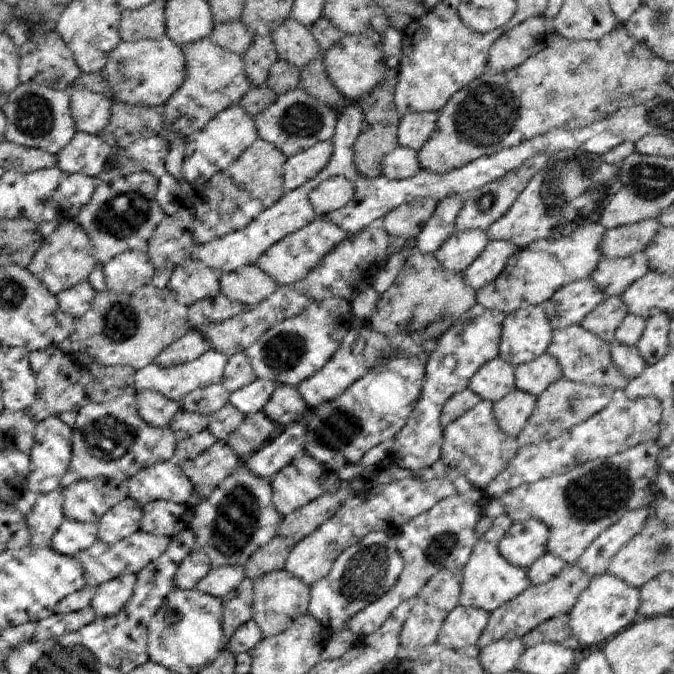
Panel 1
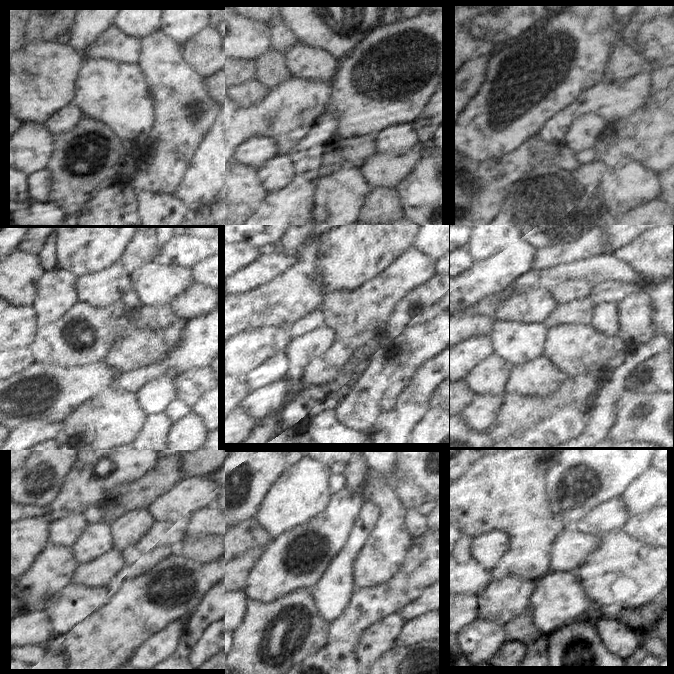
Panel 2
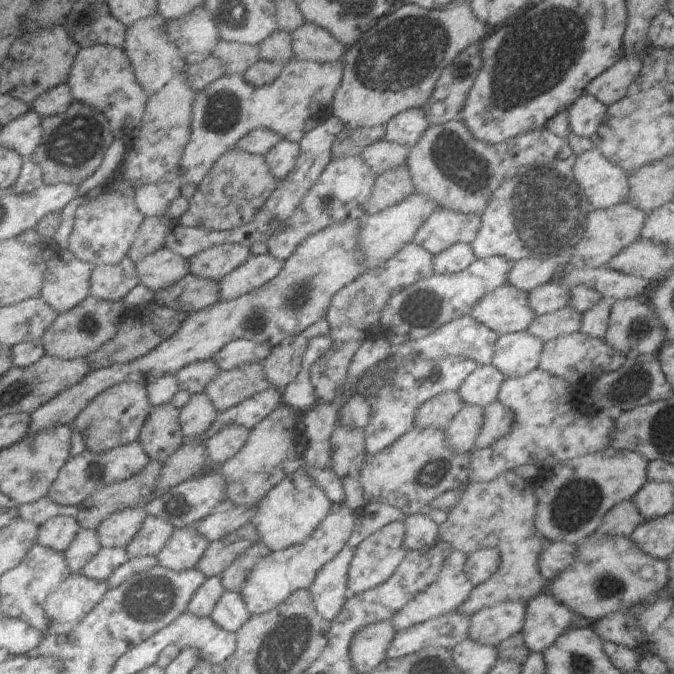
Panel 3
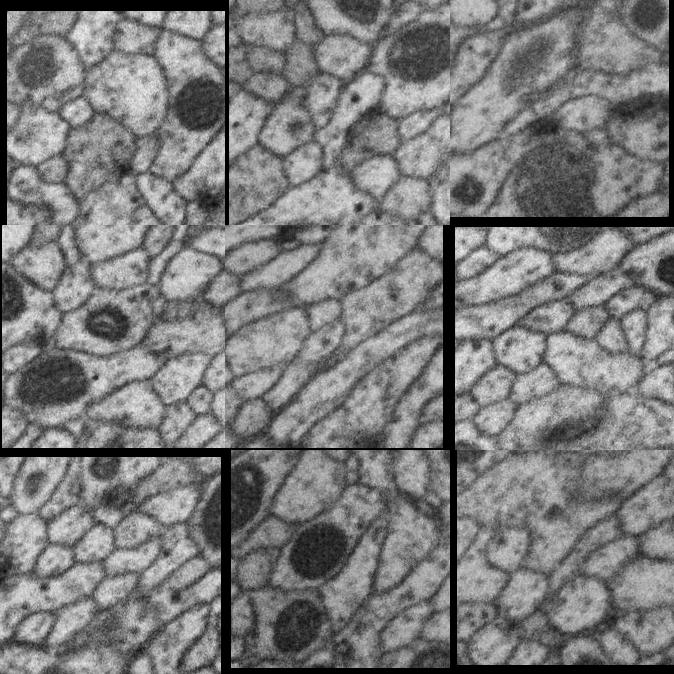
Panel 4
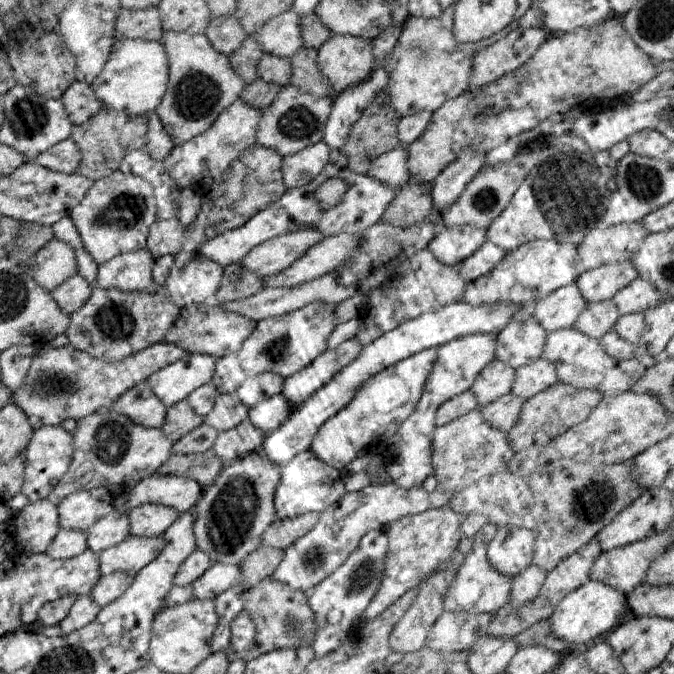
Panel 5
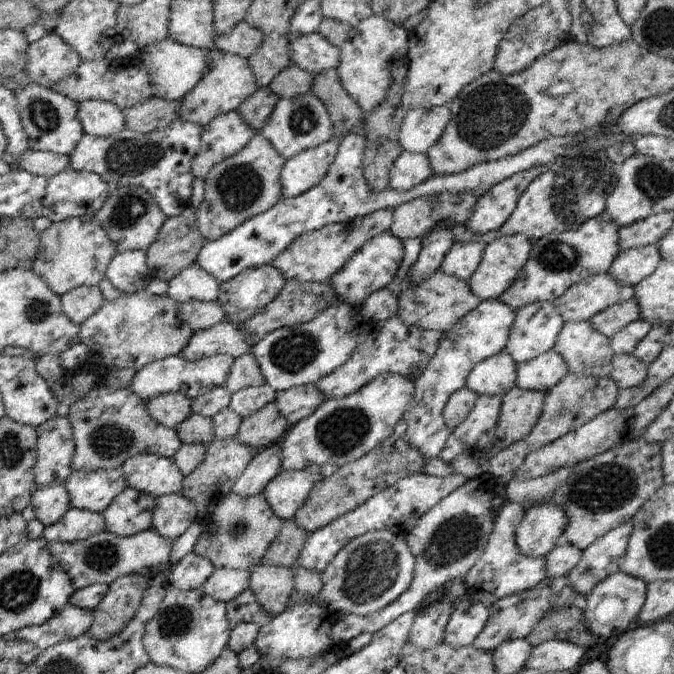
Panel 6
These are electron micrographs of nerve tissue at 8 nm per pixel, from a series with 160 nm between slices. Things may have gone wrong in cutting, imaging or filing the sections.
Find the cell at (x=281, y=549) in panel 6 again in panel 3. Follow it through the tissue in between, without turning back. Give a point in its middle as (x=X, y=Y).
(x=233, y=579)

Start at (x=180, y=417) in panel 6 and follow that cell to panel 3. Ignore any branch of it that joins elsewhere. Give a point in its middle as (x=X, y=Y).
(x=114, y=418)

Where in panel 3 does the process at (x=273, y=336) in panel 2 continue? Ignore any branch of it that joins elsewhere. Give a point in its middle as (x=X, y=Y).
(x=240, y=352)

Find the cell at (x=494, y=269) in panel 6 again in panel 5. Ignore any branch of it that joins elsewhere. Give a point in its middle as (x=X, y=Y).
(x=484, y=261)

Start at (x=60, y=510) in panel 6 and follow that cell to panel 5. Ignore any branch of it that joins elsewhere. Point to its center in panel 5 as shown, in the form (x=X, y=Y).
(x=37, y=525)

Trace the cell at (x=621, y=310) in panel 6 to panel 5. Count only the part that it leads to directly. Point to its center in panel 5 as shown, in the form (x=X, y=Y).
(x=598, y=318)

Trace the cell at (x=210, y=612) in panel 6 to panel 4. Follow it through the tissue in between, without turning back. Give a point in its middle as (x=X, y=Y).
(x=166, y=649)

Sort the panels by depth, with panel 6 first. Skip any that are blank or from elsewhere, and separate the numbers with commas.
6, 1, 5, 4, 2, 3

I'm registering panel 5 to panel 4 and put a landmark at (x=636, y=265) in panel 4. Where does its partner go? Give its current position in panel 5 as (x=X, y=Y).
(x=631, y=263)

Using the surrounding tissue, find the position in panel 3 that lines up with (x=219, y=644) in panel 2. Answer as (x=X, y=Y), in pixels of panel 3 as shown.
(x=201, y=656)

